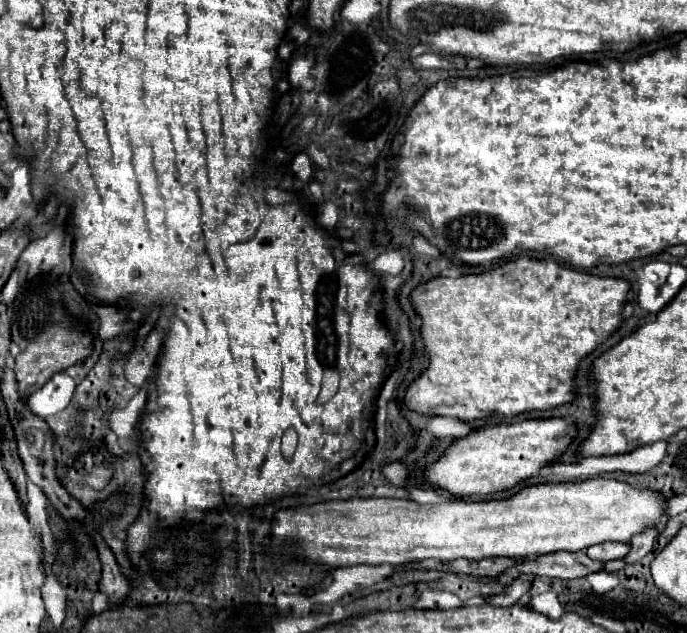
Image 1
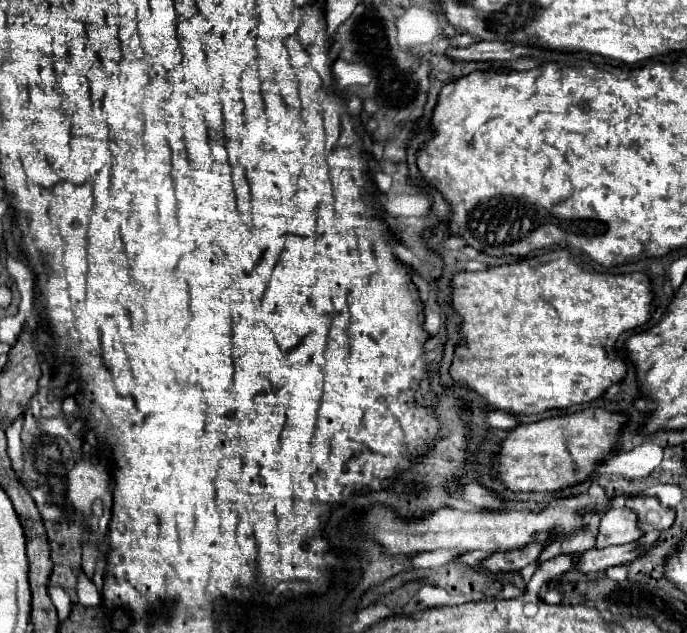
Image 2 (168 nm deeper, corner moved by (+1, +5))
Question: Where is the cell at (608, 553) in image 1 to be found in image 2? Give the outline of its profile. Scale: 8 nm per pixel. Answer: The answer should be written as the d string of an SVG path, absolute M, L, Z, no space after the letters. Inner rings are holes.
M609 508L601 516L595 548L607 548L613 544L631 544L639 540L641 534L643 532L637 530L635 512L631 512L629 508Z

